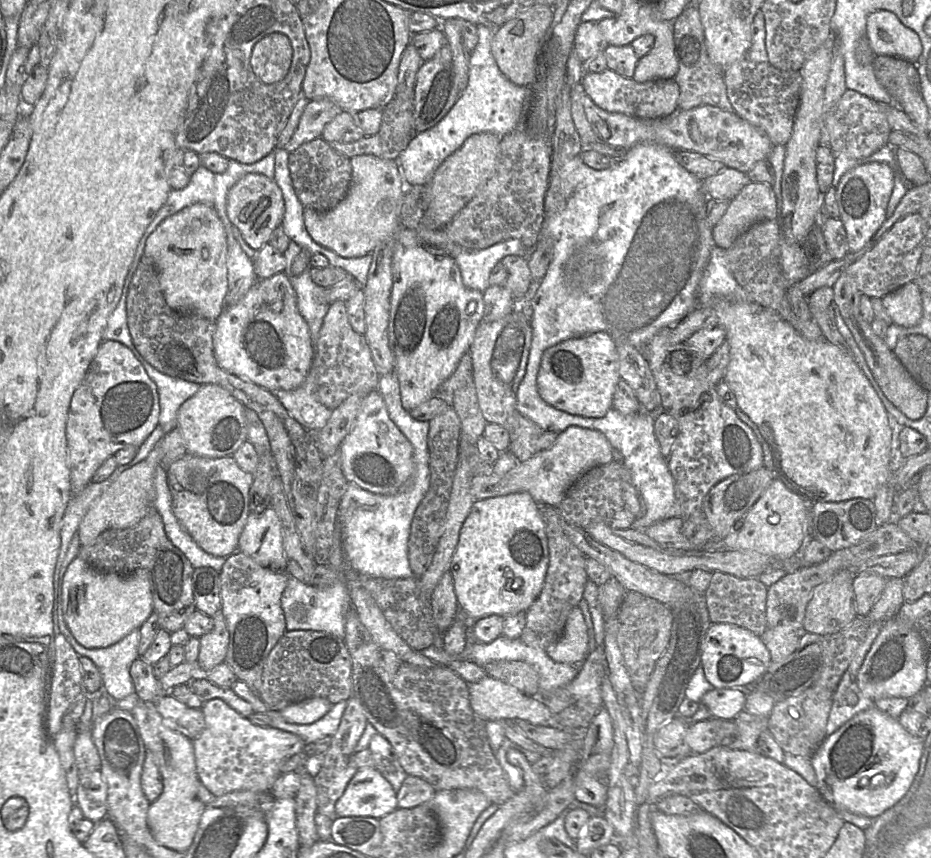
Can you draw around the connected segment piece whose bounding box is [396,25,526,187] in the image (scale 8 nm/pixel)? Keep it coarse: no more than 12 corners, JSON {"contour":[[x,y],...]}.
{"contour":[[476,25],[468,86],[397,158],[405,186],[424,186],[470,136],[516,125],[526,87]]}

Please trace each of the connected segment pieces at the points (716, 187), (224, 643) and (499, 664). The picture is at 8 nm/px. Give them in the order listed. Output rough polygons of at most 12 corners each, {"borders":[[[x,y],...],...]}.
{"borders":[[[724,168],[703,181],[708,199],[733,200],[750,183]],[[222,610],[199,638],[203,674],[225,661],[230,636]],[[493,661],[489,677],[536,697],[539,675],[522,661]]]}

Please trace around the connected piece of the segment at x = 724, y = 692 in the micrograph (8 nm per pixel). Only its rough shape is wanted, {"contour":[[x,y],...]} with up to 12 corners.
{"contour":[[713,688],[700,704],[718,719],[745,710],[744,688]]}

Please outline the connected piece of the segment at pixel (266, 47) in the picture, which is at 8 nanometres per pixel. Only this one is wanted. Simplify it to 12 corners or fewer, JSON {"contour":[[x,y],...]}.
{"contour":[[271,33],[253,47],[250,64],[265,84],[292,63],[290,39]]}

